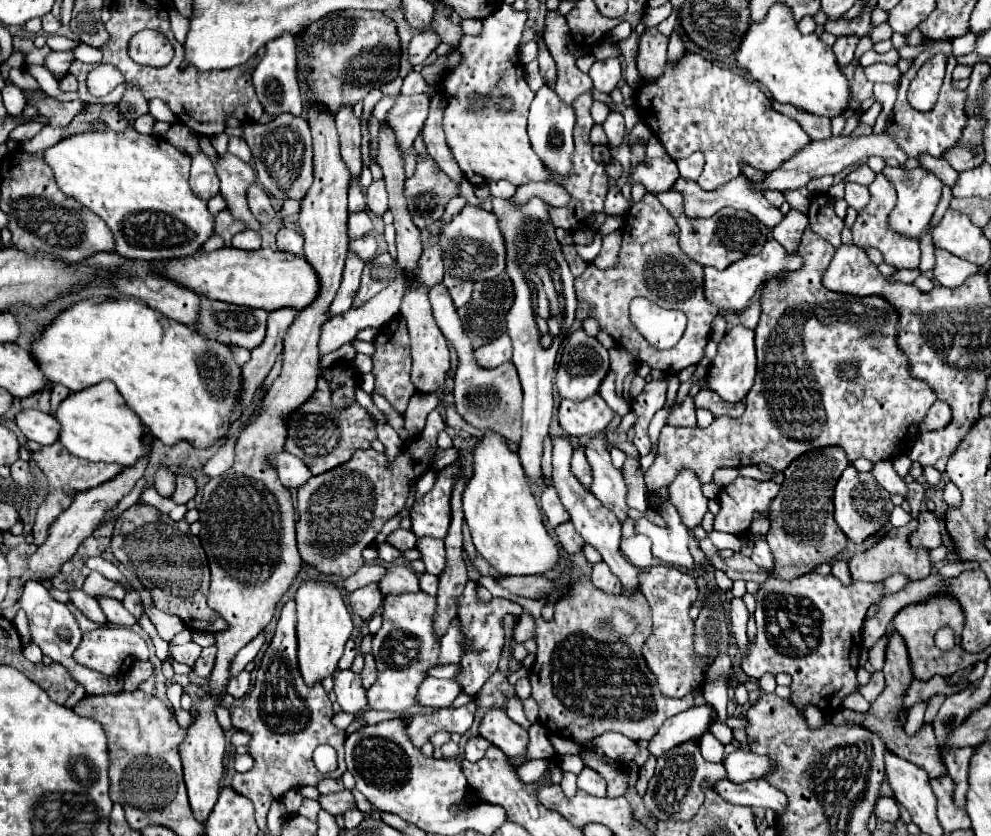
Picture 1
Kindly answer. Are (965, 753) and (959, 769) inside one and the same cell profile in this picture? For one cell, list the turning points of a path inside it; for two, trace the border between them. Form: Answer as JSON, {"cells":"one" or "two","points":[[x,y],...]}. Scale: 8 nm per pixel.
{"cells":"one","points":[[962,762]]}

